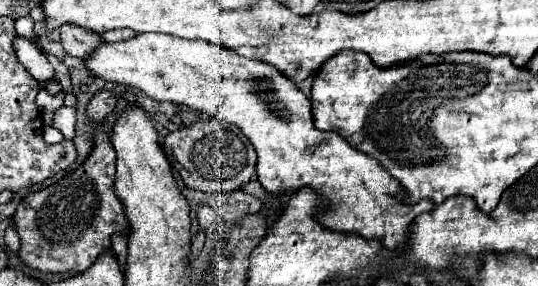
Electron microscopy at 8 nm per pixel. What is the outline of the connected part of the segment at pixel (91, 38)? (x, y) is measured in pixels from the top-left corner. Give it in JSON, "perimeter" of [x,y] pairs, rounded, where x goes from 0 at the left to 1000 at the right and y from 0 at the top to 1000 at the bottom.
{"perimeter":[[[119,80],[119,87],[112,87],[112,150],[126,192],[152,199],[152,192],[164,192],[167,178],[175,178],[190,143],[175,108]]]}

